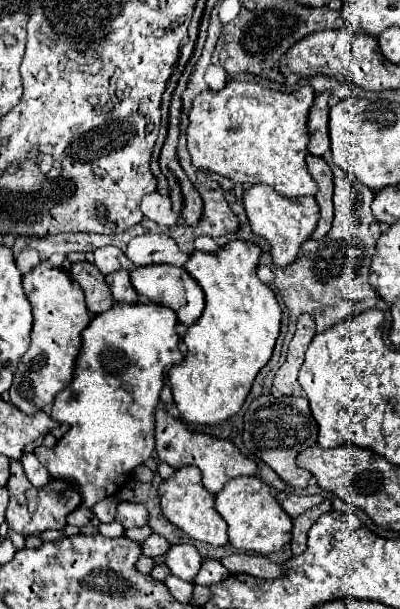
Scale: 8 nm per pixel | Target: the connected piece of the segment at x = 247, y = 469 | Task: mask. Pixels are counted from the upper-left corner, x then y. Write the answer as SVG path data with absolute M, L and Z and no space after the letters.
M159 403L157 411L155 411L155 419L157 419L157 455L161 461L169 463L171 467L179 469L179 467L185 467L185 465L195 465L201 469L203 473L203 485L211 491L211 493L219 493L223 489L223 485L233 479L233 477L253 477L257 475L257 463L247 459L231 441L225 441L225 439L215 439L215 437L209 437L209 435L199 435L199 433L191 433L179 419L173 419L163 403Z

